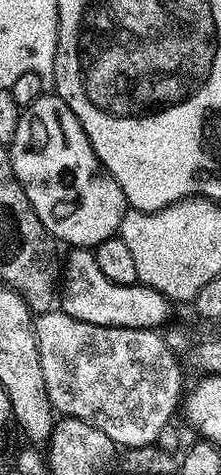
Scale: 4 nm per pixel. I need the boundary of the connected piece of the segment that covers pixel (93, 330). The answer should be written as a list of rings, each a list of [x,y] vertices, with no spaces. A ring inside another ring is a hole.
[[[60,309],[38,314],[33,324],[33,332],[43,365],[43,381],[47,381],[47,397],[51,397],[51,405],[58,416],[78,419],[107,433],[113,444],[121,449],[156,444],[159,429],[163,429],[163,425],[167,425],[174,418],[173,410],[176,407],[178,410],[179,396],[182,394],[183,367],[175,352],[166,345],[164,334],[153,329],[91,325],[65,314]]]

